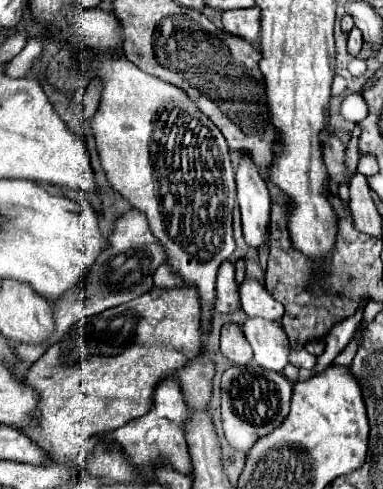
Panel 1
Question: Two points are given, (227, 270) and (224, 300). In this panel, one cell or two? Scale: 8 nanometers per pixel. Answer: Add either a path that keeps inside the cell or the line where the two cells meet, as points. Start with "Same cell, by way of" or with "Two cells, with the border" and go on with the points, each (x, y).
Same cell, by way of (225, 285)

